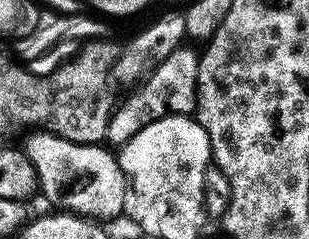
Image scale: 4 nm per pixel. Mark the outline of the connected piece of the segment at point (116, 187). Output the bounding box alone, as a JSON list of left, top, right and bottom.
[22,130,126,222]

